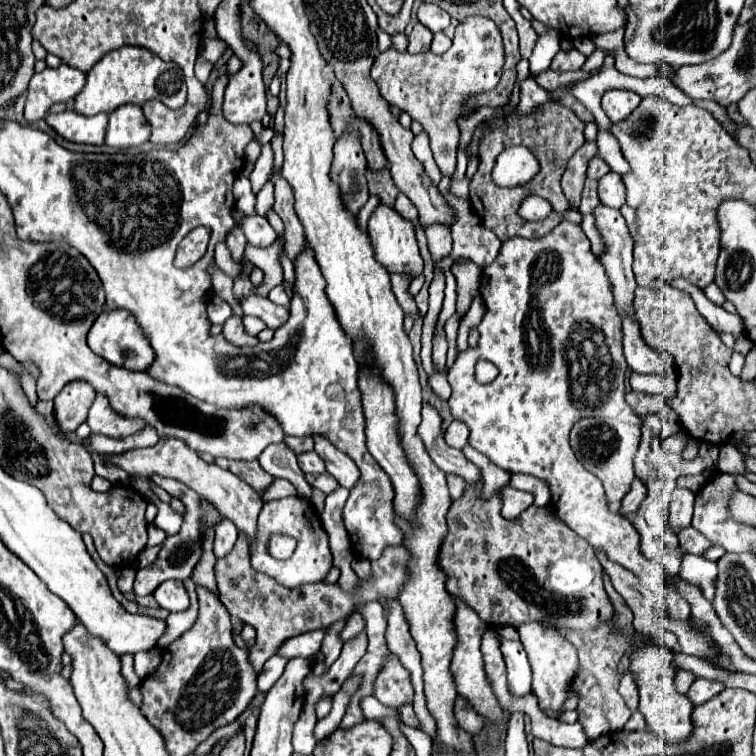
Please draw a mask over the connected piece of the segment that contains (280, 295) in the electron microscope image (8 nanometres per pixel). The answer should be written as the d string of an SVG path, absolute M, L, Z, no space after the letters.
M278 285L274 287L268 294L268 298L277 305L283 304L283 306L289 306L289 298L287 298L287 294L285 294L285 288L283 286Z

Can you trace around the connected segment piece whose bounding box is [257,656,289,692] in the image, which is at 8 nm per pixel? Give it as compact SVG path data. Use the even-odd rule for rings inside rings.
M273 656L273 658L269 658L265 662L265 666L263 666L263 672L257 678L257 690L265 690L267 692L279 680L279 676L283 674L287 662L289 662L289 658L285 658L285 656Z

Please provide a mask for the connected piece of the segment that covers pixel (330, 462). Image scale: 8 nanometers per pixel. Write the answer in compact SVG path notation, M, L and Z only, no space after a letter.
M315 438L315 452L325 460L327 472L337 478L339 486L351 488L359 478L359 468L355 462L341 450L337 450L329 438Z

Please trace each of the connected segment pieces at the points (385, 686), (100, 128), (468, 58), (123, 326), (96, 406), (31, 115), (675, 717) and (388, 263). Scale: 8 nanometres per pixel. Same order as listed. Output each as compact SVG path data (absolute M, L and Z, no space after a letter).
M389 652L389 658L385 660L385 666L381 666L381 674L375 678L375 698L389 706L389 708L401 708L405 704L413 704L413 684L411 684L411 672L399 662L399 658Z
M65 110L59 114L49 114L47 124L57 130L63 138L79 144L103 144L105 128L107 128L107 114L83 116L75 110Z
M475 16L467 18L455 28L453 46L445 54L437 56L433 52L423 52L411 56L409 52L401 54L395 48L389 48L377 56L371 76L377 82L381 96L391 106L409 112L413 120L423 124L441 174L451 176L455 172L459 146L459 128L455 120L459 114L469 114L469 108L463 108L463 102L473 94L493 90L501 78L501 66L503 46L499 28L493 20Z
M127 310L101 312L87 334L87 346L93 352L97 352L101 358L111 362L113 366L127 368L127 370L147 370L155 358L153 348L149 346L141 328L137 326L137 322L131 318L131 314Z
M97 394L95 402L89 410L89 416L87 416L87 424L89 424L91 432L103 434L103 436L109 436L115 440L123 440L145 428L143 420L125 418L125 416L113 412L109 406L109 400L103 394Z
M61 64L57 68L45 68L43 72L33 74L27 90L25 118L35 122L45 118L45 112L55 102L73 100L85 86L85 72Z
M633 636L631 644L639 646L639 650L631 656L629 670L633 670L637 674L639 712L645 716L647 732L655 734L669 746L687 742L687 738L691 738L691 734L693 734L693 720L691 720L693 704L683 694L679 694L673 686L673 678L675 678L675 672L671 668L673 652L669 648L649 646L649 644L645 644L645 640L637 640L635 636Z
M385 204L377 206L375 212L369 218L367 234L371 238L371 246L373 246L377 260L383 262L383 266L389 272L411 272L413 276L419 276L423 272L423 258L421 258L421 252L419 252L419 244L417 244L417 238L415 238L413 224L409 220L401 218L401 214L397 214L397 210L393 210Z

